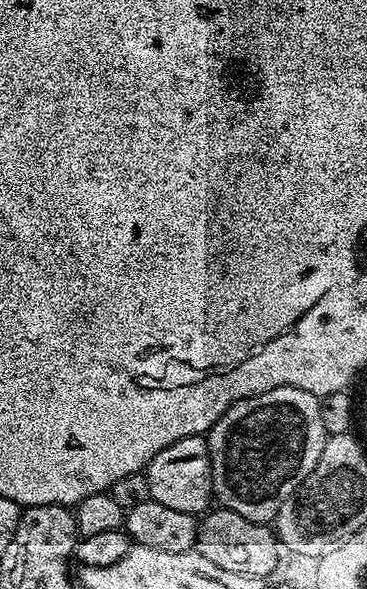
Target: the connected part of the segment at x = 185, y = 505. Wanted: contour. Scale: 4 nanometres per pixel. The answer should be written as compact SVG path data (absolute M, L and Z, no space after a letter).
M206 436L177 439L177 443L165 447L165 451L161 451L147 464L145 476L147 489L151 492L148 493L150 500L165 503L165 507L173 507L173 511L202 514L213 501L211 460Z

